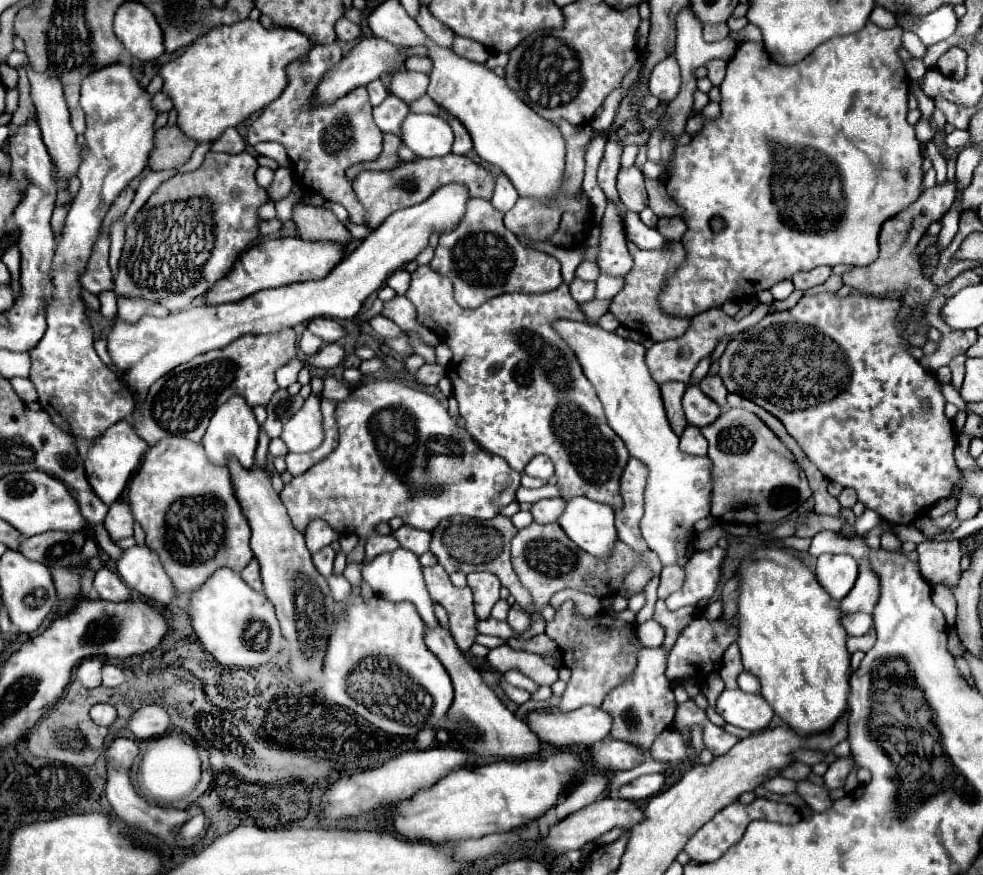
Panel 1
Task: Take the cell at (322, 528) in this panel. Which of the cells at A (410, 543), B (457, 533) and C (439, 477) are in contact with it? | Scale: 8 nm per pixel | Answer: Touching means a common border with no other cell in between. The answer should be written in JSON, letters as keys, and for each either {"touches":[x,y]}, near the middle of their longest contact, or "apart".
{"A":"apart","B":"apart","C":{"touches":[322,520]}}

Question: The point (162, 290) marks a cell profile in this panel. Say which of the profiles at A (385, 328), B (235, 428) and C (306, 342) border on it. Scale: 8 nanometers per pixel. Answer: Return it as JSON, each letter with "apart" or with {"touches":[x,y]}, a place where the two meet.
{"A":"apart","B":"apart","C":"apart"}

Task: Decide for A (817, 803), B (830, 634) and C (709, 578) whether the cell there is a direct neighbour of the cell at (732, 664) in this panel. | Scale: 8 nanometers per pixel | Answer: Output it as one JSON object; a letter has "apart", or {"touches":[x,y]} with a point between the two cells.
{"A":"apart","B":{"touches":[740,656]},"C":"apart"}

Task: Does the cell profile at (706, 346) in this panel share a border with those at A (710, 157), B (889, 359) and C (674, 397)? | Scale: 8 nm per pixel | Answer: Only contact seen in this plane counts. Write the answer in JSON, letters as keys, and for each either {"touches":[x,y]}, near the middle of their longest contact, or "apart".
{"A":{"touches":[704,311]},"B":{"touches":[752,325]},"C":{"touches":[674,380]}}

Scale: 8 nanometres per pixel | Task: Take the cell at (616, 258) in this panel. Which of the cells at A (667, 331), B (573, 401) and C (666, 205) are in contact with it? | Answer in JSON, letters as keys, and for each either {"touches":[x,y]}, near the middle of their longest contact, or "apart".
{"A":{"touches":[631,257]},"B":"apart","C":"apart"}

